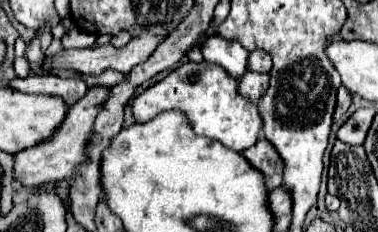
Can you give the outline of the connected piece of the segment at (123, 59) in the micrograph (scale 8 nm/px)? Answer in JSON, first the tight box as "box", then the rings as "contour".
{"box":[43,34,163,74],"contour":[[[141,34],[139,38],[131,38],[131,42],[123,48],[115,48],[113,44],[93,46],[93,48],[71,48],[61,50],[53,58],[45,58],[43,68],[63,68],[77,70],[83,74],[101,74],[105,68],[113,68],[119,72],[129,72],[139,62],[145,62],[155,48],[163,42],[163,38],[153,34]]]}

